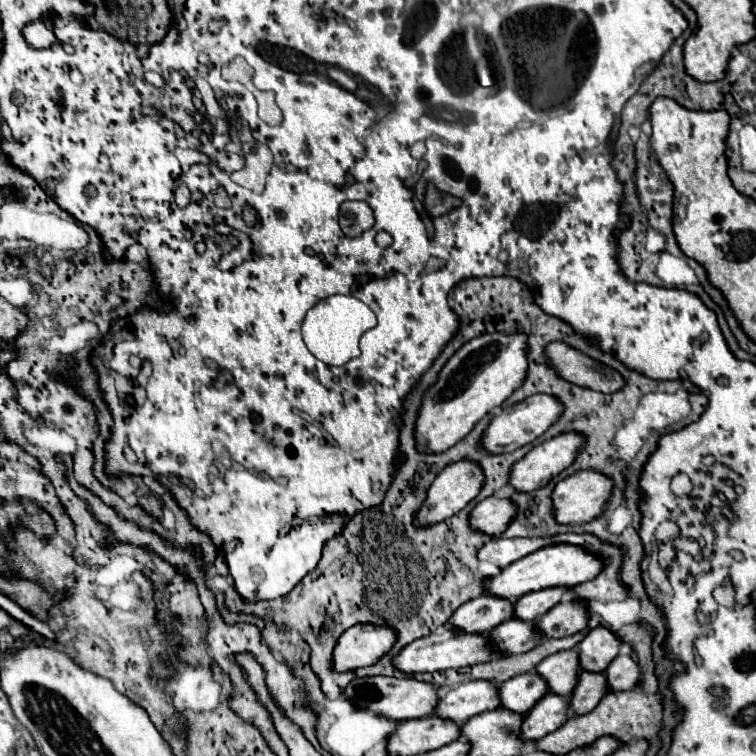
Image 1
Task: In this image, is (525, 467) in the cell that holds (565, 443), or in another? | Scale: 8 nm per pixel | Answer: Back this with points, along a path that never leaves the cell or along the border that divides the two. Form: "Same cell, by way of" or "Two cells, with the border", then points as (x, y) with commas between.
Same cell, by way of (549, 453), (525, 466)

